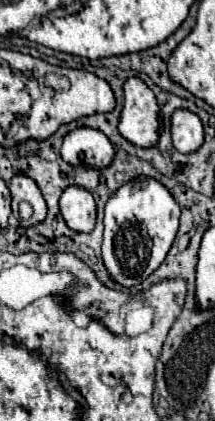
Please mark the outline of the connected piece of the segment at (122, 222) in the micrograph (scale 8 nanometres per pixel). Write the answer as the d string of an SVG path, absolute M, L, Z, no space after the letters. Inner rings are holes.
M141 176L123 184L107 200L103 222L103 262L119 284L135 286L165 260L179 228L179 204L159 180Z

